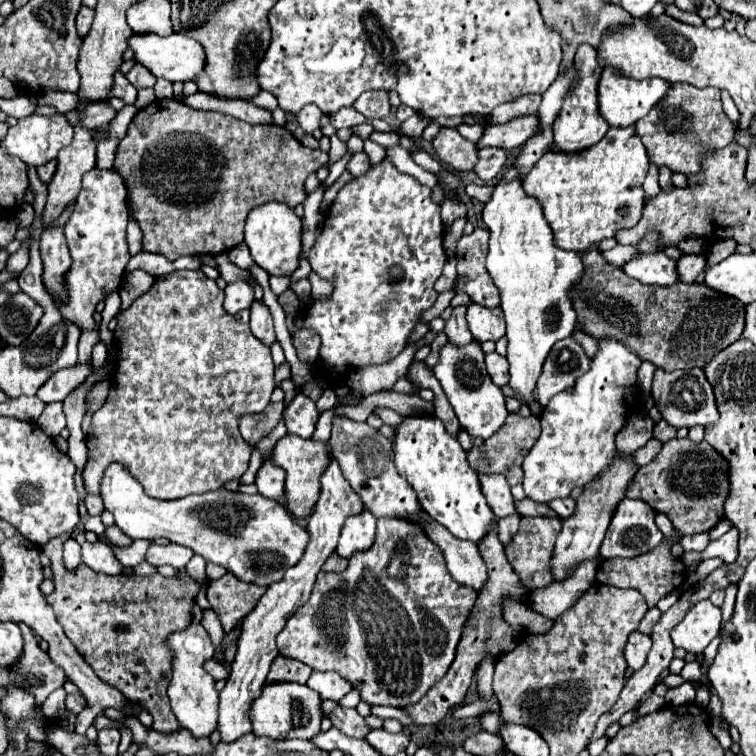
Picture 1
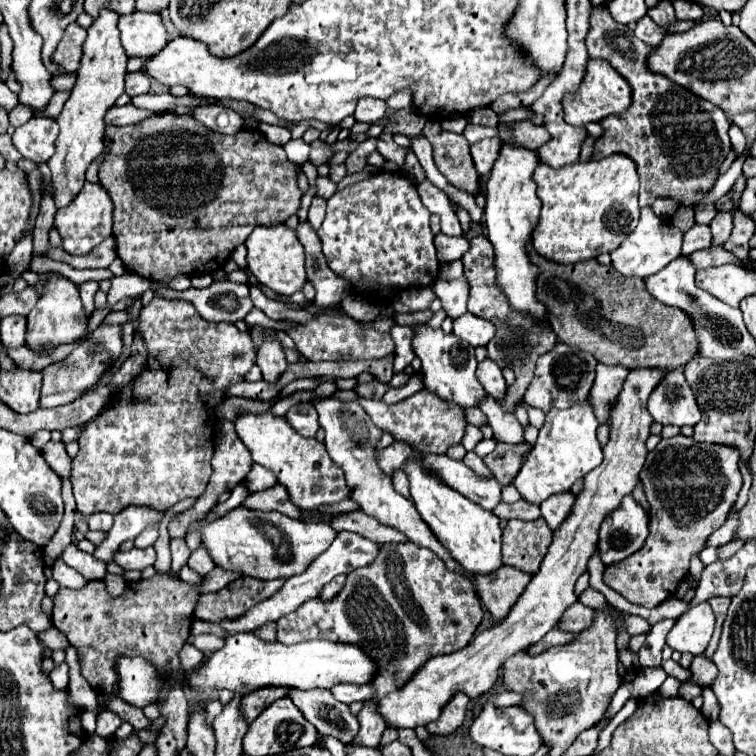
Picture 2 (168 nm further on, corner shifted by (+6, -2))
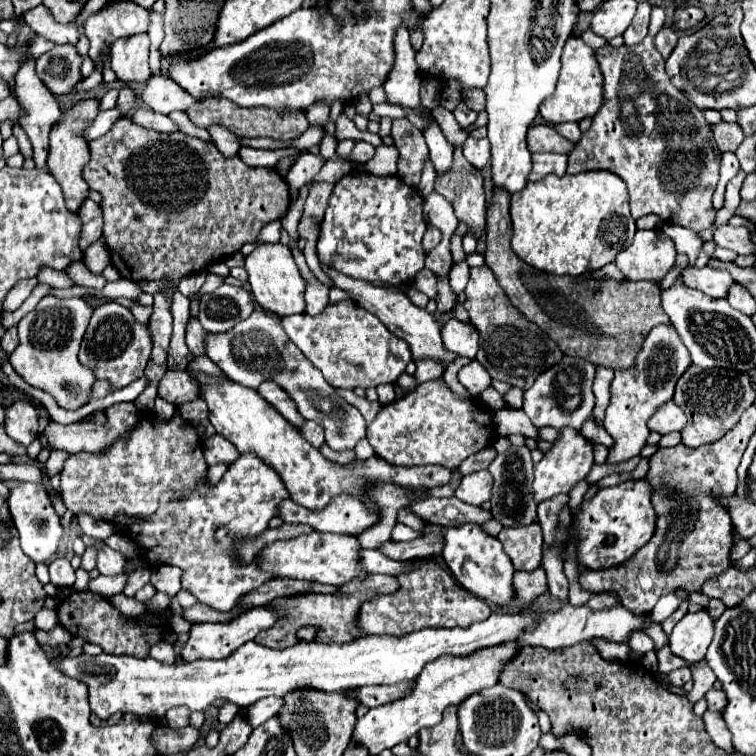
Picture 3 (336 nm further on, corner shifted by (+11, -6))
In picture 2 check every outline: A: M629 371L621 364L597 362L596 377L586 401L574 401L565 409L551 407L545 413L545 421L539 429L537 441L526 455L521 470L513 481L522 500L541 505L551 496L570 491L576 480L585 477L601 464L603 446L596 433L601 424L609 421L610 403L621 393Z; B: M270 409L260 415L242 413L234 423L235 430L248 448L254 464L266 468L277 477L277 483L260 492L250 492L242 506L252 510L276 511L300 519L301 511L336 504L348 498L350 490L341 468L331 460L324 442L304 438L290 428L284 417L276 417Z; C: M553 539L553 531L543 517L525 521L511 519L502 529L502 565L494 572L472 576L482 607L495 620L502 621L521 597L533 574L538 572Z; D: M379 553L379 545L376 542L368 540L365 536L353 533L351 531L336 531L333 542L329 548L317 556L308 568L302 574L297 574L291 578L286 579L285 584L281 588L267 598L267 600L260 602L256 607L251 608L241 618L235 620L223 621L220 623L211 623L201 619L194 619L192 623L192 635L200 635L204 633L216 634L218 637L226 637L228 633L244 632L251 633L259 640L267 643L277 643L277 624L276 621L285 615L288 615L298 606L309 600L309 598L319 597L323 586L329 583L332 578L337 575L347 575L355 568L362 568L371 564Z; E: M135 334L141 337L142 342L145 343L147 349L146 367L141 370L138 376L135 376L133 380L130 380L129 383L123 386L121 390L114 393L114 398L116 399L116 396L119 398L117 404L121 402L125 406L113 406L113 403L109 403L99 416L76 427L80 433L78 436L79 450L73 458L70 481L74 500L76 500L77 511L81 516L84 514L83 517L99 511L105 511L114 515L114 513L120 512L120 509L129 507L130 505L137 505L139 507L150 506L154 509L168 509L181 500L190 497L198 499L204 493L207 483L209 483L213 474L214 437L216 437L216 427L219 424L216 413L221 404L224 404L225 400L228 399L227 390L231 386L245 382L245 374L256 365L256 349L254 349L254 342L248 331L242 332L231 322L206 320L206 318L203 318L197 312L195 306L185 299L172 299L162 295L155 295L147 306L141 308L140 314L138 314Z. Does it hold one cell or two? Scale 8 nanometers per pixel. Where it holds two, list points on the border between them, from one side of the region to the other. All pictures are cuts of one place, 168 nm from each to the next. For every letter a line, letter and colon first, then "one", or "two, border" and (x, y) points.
A: two, border (588, 398), (594, 412), (599, 425)
B: two, border (277, 483), (279, 482), (286, 489), (289, 499), (302, 510)
C: two, border (502, 565), (506, 564), (517, 567), (531, 575)
D: two, border (275, 621), (267, 621), (249, 632)
E: one

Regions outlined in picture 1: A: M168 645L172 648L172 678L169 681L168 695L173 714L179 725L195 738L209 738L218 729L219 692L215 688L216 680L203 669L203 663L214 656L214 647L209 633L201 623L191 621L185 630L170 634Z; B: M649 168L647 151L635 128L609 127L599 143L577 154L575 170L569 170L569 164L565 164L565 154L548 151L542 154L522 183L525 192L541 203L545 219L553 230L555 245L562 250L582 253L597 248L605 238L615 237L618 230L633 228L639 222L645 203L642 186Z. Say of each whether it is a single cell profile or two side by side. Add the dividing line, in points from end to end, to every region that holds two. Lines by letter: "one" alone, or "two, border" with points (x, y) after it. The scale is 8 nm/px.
A: one
B: one

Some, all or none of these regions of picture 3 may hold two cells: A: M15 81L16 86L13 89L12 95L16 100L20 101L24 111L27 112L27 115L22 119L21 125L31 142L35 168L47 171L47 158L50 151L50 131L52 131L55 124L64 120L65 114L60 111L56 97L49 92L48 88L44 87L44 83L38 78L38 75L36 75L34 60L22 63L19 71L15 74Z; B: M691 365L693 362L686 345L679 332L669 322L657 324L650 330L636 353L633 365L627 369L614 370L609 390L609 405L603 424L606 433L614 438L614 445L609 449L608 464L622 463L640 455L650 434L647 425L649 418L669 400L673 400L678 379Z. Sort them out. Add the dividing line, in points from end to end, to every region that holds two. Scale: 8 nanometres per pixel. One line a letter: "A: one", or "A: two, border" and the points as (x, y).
A: one
B: one

